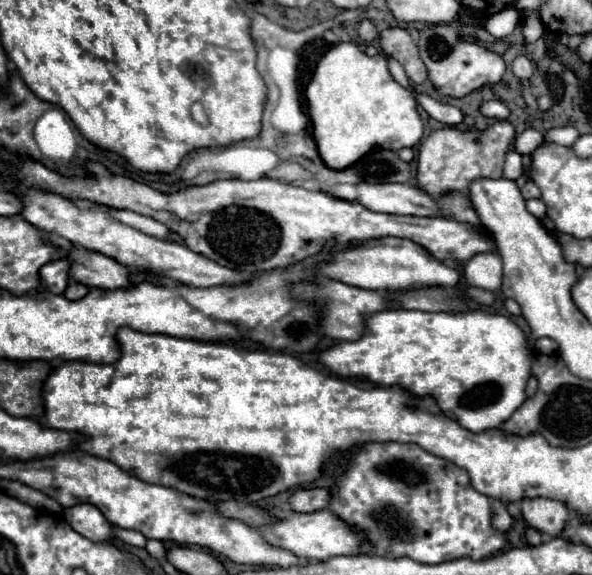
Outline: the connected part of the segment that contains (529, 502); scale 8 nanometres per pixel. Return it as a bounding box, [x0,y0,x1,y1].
[521,499,569,537]

